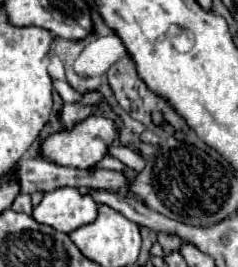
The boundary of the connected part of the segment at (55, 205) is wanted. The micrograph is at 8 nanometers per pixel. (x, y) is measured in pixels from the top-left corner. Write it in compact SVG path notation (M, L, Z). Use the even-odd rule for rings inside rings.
M59 187L45 193L41 203L33 207L33 219L37 223L49 225L63 233L71 233L81 225L95 221L95 217L97 203L91 199L91 195L71 187Z

